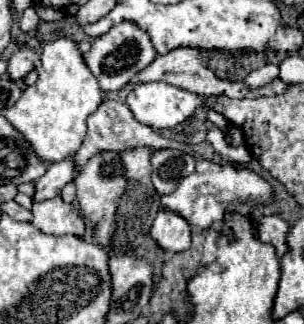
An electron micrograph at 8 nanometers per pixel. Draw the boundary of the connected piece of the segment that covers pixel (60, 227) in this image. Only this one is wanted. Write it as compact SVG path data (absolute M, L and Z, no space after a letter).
M59 196L45 202L35 202L33 216L35 216L33 226L45 234L53 234L53 236L63 236L63 234L83 236L85 234L85 222L75 212L75 206L65 204Z

